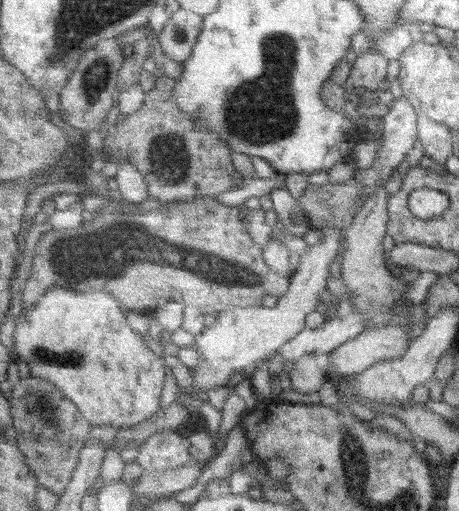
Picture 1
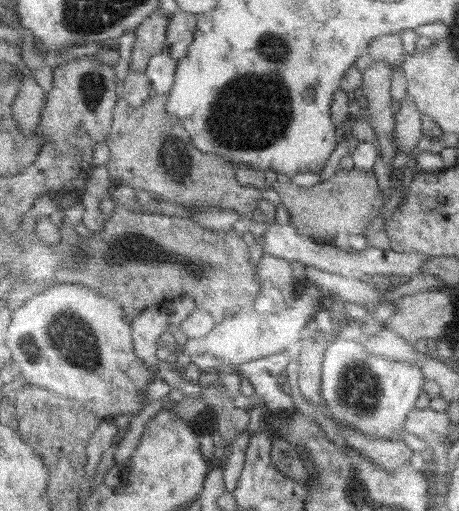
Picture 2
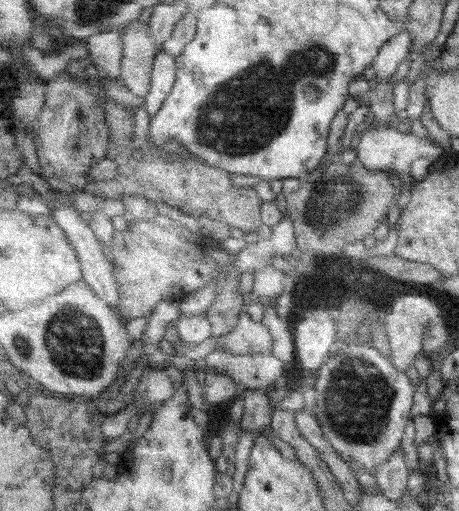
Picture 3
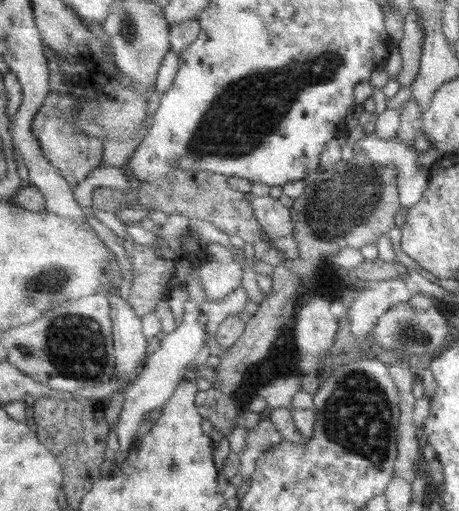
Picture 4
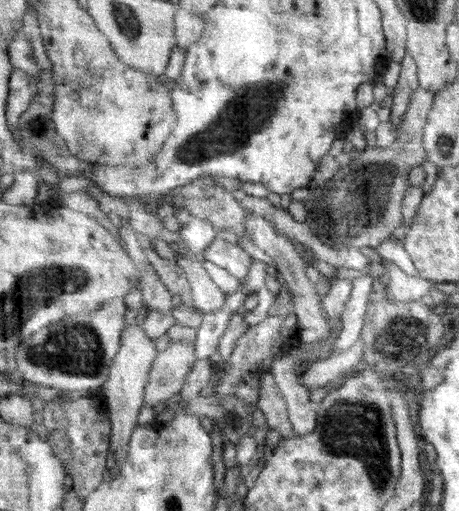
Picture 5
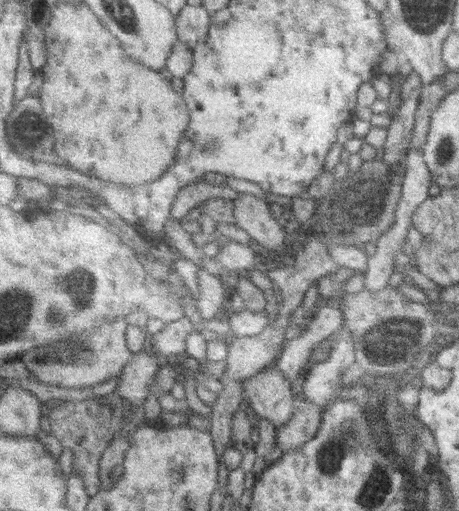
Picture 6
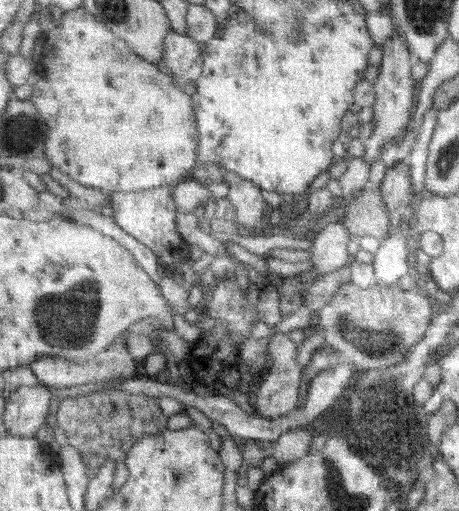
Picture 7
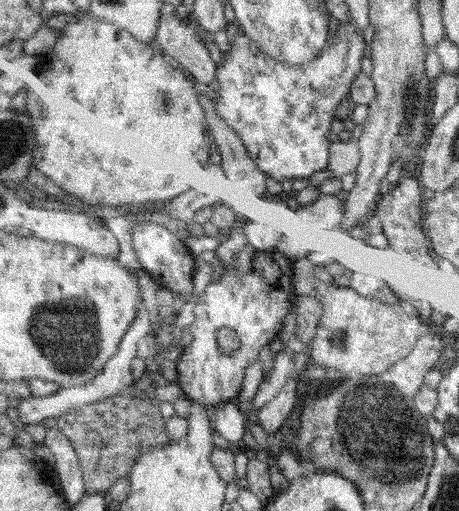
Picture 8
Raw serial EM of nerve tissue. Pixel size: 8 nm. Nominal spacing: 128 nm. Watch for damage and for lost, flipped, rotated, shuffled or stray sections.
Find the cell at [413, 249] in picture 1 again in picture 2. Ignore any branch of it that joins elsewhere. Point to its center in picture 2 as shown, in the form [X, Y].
[281, 240]

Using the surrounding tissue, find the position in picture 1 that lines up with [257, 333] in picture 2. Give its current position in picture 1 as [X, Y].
[257, 333]

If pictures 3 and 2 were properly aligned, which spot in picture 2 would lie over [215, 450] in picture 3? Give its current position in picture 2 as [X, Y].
[215, 450]

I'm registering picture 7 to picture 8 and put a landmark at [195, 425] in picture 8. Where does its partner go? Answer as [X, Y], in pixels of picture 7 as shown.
[198, 419]

